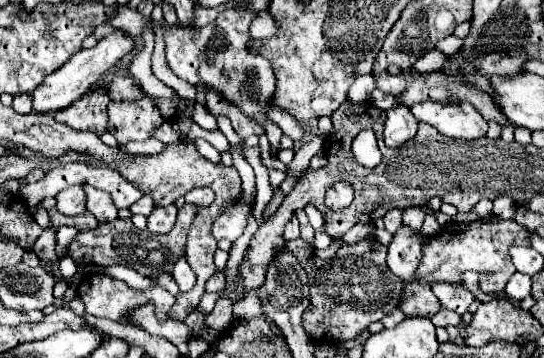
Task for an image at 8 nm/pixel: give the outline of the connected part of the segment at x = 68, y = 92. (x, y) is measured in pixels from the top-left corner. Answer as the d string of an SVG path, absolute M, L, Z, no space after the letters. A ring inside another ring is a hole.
M115 30L115 32L107 34L103 40L99 40L95 48L91 48L91 50L79 50L65 66L61 66L57 72L49 74L43 80L43 84L37 86L37 90L33 92L33 100L35 100L33 110L41 112L41 114L47 114L47 112L57 112L57 110L63 110L65 106L71 106L91 86L95 86L107 70L111 70L113 66L117 66L123 60L123 56L127 56L133 48L135 48L135 40L127 32Z

